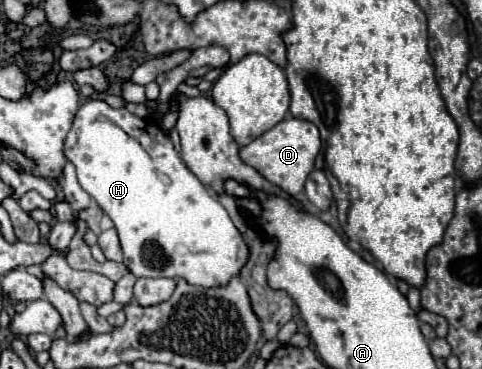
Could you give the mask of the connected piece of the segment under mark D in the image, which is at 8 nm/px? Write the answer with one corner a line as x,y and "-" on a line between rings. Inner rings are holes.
287,117
279,125
275,125
267,133
263,133
261,137
257,137
249,145
245,145
239,155
247,165
255,167
269,183
283,189
287,195
295,197
303,191
305,181
307,181
309,173
313,171
319,151
321,151
319,129
311,121

